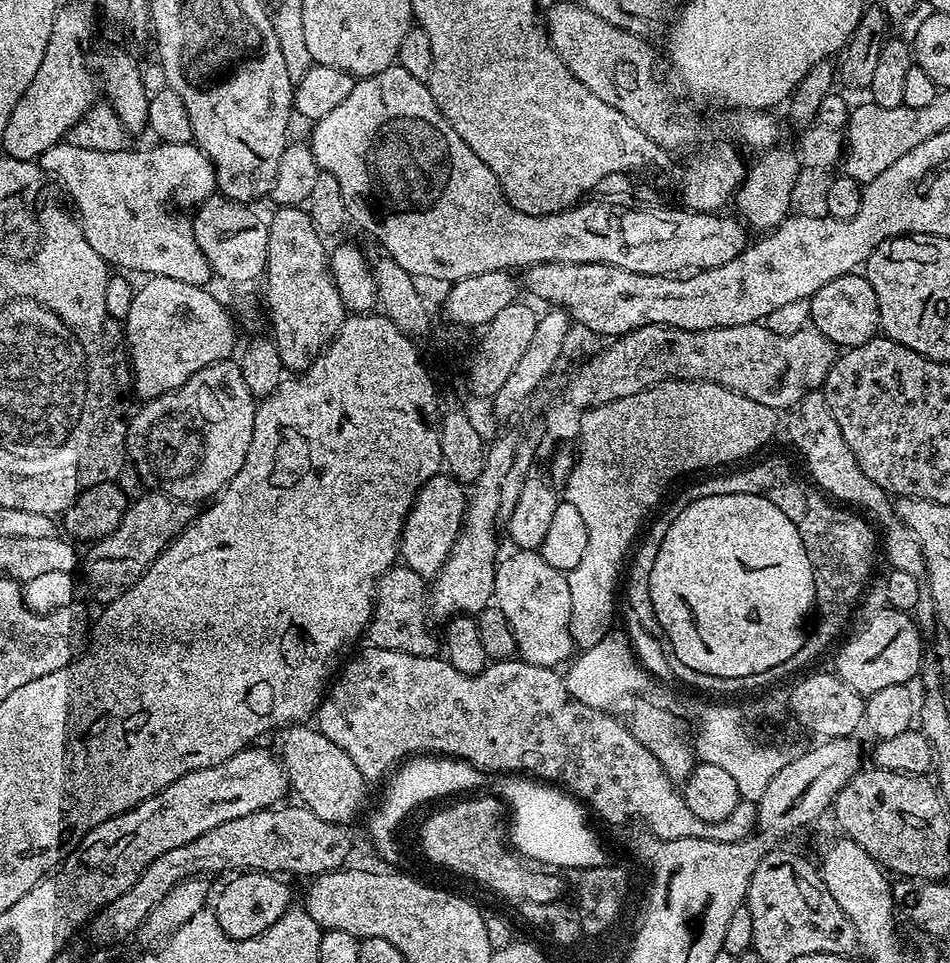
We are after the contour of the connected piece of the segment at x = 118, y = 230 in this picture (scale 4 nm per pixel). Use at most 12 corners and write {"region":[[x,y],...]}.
{"region":[[195,143],[42,153],[109,265],[207,285]]}

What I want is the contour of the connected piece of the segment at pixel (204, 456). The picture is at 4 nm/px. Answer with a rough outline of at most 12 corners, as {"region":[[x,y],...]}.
{"region":[[207,364],[128,420],[149,489],[207,501],[242,470],[258,404]]}

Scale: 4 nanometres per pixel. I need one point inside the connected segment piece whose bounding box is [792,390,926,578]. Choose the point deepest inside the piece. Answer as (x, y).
(816, 435)

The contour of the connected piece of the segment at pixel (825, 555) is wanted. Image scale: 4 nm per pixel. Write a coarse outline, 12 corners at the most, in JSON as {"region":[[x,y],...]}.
{"region":[[807,491],[799,536],[818,580],[871,577],[870,522]]}

